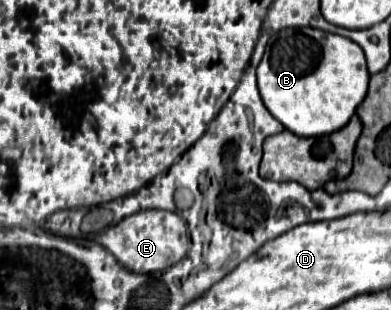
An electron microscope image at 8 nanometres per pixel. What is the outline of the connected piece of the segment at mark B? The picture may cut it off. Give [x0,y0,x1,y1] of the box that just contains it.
[257,27,369,137]

